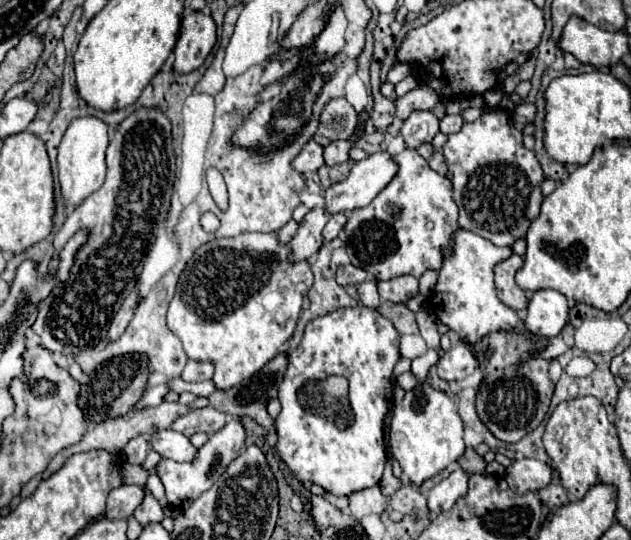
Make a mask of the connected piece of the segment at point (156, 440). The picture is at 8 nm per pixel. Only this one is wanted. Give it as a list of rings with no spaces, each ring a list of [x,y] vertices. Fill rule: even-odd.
[[[172,429],[156,431],[150,439],[152,449],[156,449],[162,457],[172,461],[194,461],[198,449],[190,443],[190,439]]]

